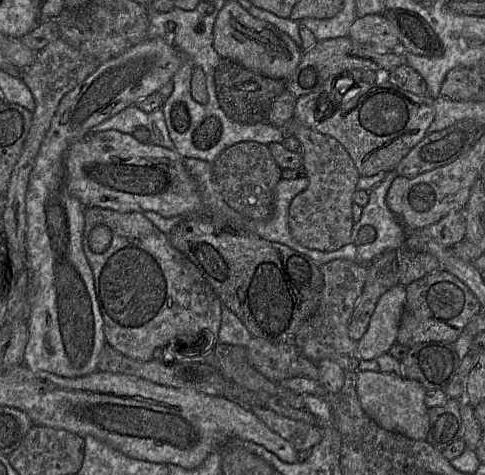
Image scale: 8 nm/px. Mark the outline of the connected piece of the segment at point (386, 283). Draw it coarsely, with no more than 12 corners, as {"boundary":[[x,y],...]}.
{"boundary":[[386,250],[367,275],[348,326],[357,341],[379,298],[398,283],[397,250]]}

